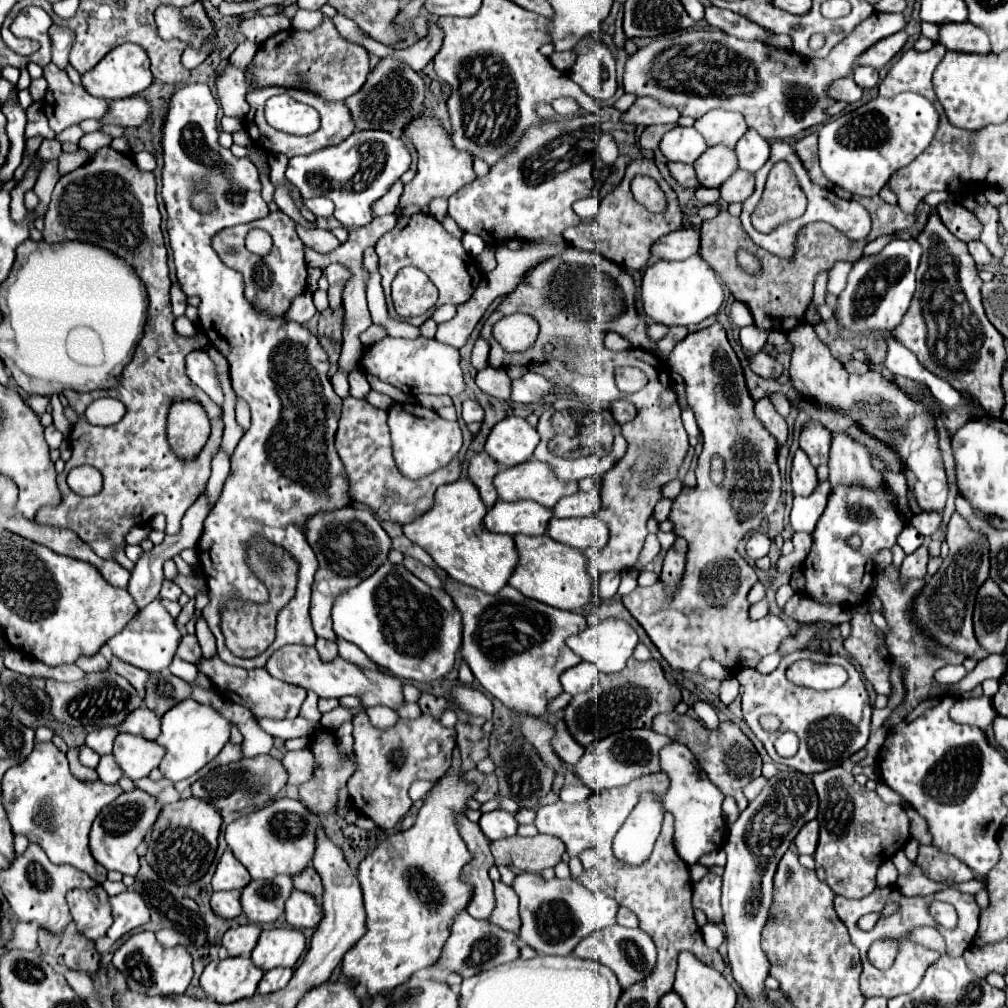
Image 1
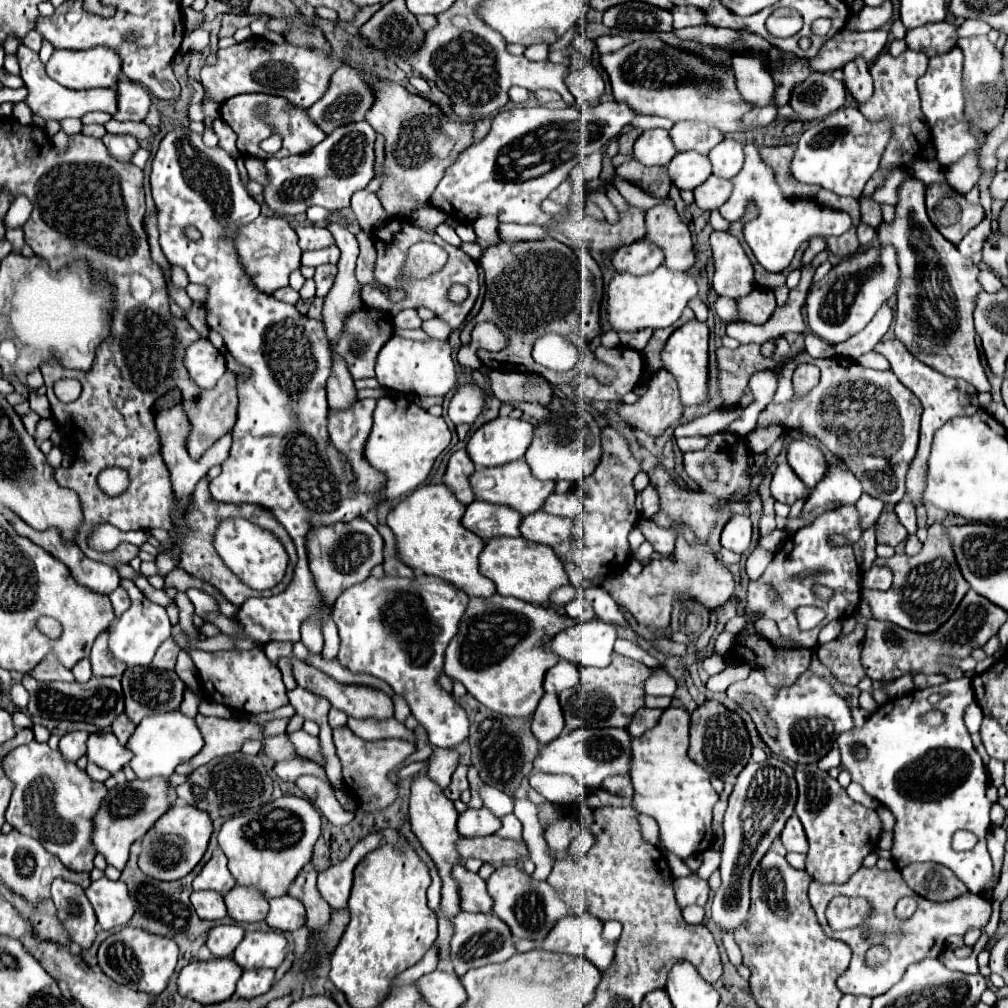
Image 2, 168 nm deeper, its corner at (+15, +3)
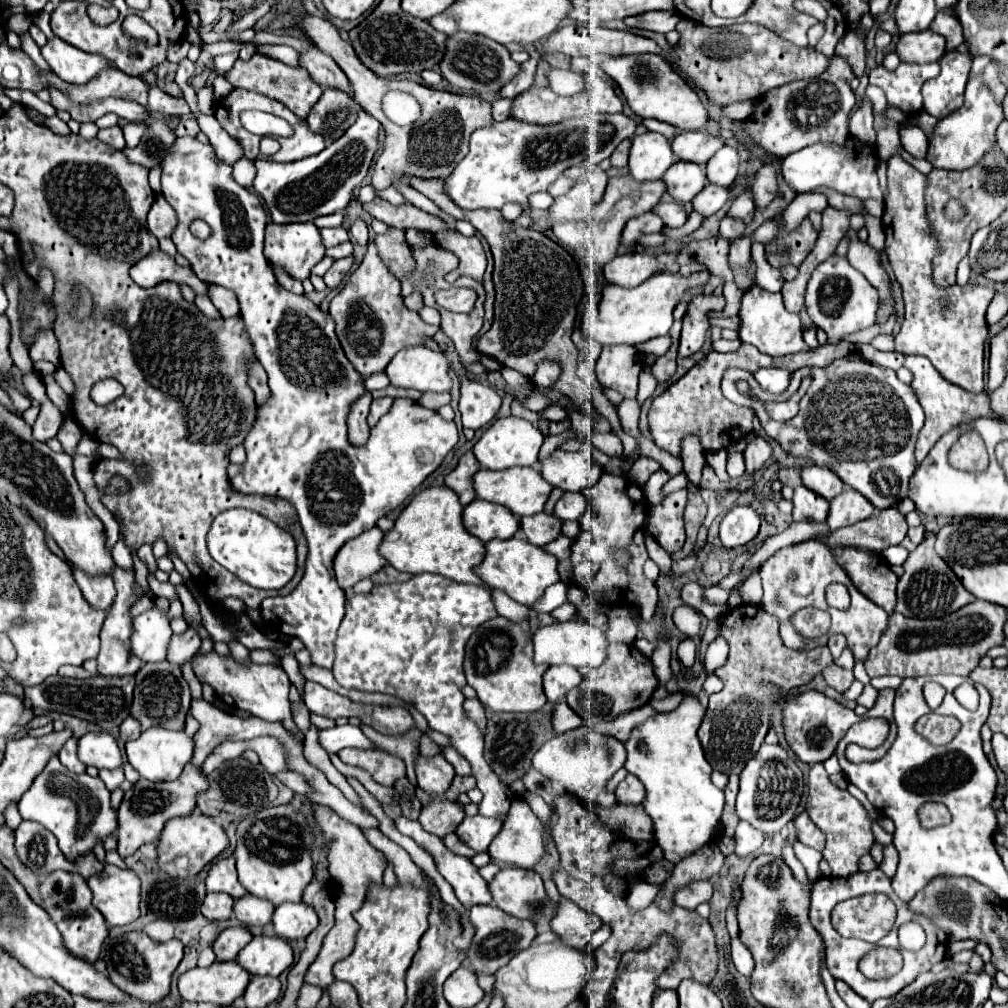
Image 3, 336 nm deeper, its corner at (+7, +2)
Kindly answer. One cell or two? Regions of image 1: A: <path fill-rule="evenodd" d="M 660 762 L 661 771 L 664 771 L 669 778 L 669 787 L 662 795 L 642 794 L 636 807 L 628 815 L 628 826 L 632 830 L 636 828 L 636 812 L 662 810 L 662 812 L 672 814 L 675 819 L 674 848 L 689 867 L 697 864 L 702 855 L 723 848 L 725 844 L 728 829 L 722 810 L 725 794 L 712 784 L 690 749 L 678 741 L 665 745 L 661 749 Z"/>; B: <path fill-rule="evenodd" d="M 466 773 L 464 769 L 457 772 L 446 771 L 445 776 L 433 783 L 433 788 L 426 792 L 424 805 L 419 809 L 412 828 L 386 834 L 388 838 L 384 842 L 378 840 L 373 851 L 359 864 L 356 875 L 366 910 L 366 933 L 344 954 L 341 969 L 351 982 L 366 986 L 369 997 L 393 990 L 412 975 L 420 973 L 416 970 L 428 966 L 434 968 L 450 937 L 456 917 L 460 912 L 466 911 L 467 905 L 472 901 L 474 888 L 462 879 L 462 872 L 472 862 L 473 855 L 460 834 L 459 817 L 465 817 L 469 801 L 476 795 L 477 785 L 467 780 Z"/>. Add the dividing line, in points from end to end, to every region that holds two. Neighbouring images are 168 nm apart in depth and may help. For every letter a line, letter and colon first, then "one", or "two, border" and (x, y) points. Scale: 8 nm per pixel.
A: one
B: one

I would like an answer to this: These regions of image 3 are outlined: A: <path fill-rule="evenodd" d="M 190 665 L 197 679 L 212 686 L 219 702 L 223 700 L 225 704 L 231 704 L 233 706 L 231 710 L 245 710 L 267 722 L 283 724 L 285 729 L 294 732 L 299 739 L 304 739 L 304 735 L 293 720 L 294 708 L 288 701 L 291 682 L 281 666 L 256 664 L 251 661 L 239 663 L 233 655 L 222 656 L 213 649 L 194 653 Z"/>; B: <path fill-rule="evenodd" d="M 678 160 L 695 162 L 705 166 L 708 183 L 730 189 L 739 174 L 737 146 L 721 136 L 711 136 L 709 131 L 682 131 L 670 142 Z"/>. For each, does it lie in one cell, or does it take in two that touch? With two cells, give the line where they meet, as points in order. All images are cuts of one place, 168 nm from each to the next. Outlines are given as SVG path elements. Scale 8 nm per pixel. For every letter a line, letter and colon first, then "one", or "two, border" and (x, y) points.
A: one
B: two, border (728, 143), (723, 145), (703, 164)

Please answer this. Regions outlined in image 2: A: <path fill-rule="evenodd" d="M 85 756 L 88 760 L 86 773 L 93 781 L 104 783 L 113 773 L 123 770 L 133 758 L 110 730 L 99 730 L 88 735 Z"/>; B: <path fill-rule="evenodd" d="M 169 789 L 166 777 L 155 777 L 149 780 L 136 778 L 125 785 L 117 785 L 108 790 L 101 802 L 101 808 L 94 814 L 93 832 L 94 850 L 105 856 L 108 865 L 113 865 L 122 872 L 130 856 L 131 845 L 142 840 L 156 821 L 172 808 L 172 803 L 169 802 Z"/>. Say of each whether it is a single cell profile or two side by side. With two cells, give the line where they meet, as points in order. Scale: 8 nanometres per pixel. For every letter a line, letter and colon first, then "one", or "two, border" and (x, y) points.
A: two, border (88, 762), (93, 762), (112, 773)
B: one

